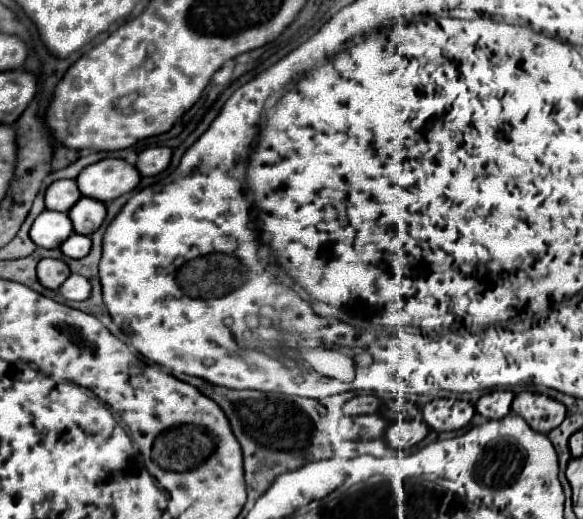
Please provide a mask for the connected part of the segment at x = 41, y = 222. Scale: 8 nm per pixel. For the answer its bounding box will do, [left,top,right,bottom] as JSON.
[31,210,73,248]

